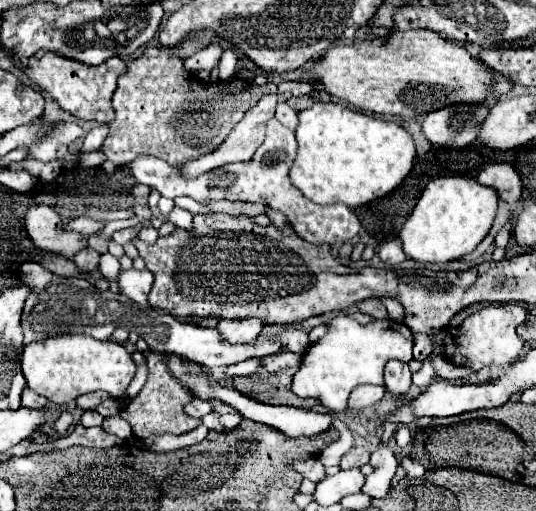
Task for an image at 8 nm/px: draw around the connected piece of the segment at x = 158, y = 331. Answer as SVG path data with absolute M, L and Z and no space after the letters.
M24 263L20 271L24 277L24 283L30 287L30 293L34 293L26 299L24 313L22 313L22 329L24 329L26 345L32 341L42 341L62 333L84 333L94 339L108 339L114 333L114 329L126 327L128 331L136 331L148 345L154 347L154 351L172 351L188 361L206 365L210 369L234 365L252 357L274 355L282 347L294 353L302 353L308 347L308 333L300 329L286 331L280 337L258 335L250 343L232 345L216 329L202 329L198 325L180 323L172 315L160 309L146 309L124 295L116 295L112 291L100 291L98 287L90 285L86 279L62 277L44 269L38 263Z

